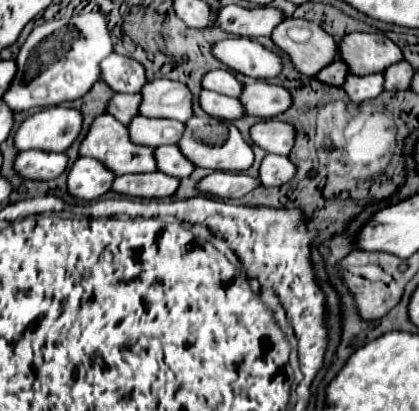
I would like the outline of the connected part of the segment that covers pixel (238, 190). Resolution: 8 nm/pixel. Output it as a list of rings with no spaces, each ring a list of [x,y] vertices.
[[[214,171],[206,177],[202,177],[196,183],[196,189],[204,195],[214,195],[220,199],[238,199],[250,193],[260,185],[258,179],[252,179],[244,173],[226,173],[226,171]]]

